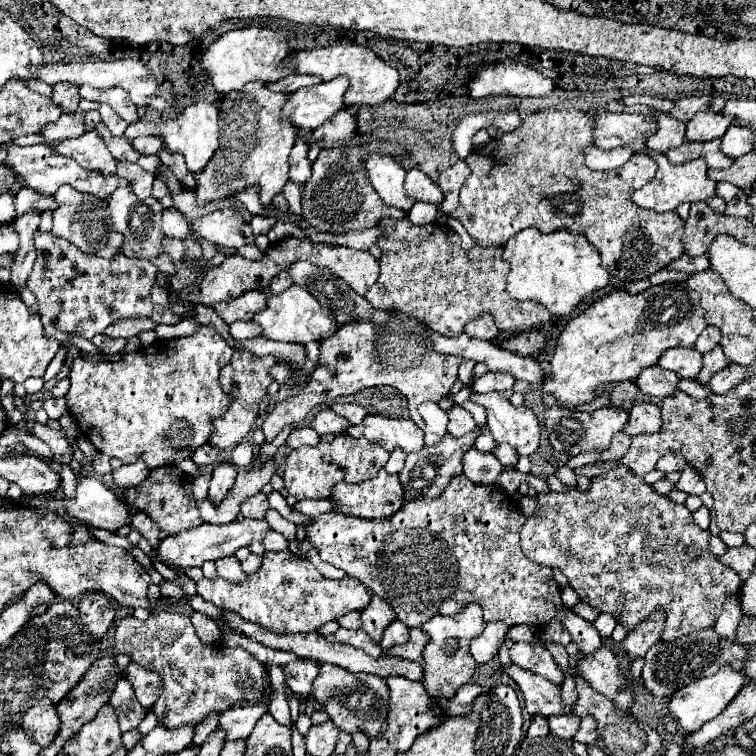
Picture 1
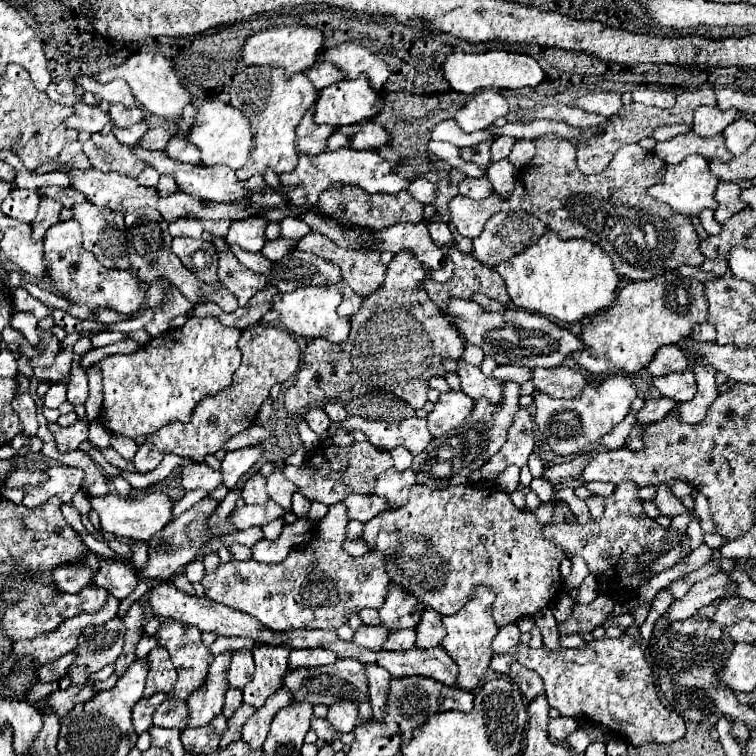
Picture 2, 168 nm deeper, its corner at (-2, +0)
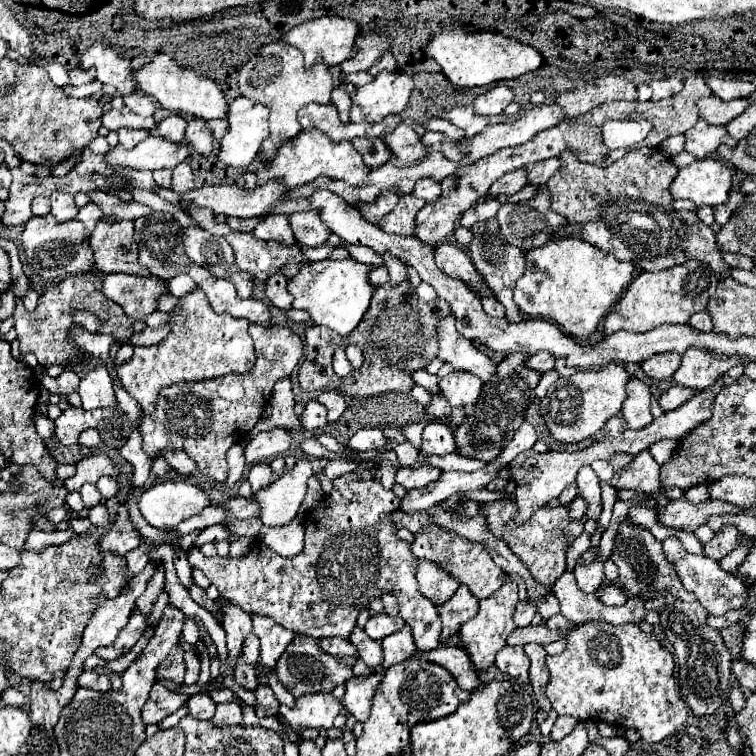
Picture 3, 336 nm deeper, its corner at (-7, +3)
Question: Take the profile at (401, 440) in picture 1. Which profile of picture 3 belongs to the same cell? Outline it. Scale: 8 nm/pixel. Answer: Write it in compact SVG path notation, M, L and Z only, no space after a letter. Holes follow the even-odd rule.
M432 421L422 431L422 453L426 455L446 455L456 451L456 439L448 425L440 421Z

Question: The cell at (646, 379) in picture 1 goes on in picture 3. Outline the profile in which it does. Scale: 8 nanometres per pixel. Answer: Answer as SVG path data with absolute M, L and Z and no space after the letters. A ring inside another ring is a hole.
M686 349L682 353L682 363L674 373L674 379L682 387L700 391L714 385L716 379L720 379L730 367L748 363L750 361L736 361L736 357L732 357L732 361L720 361L720 357L712 357L712 353L708 353L706 349Z

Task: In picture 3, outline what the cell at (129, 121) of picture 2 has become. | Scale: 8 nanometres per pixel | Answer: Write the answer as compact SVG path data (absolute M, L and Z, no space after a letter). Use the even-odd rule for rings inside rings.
M134 91L134 93L126 95L124 97L124 103L126 103L126 107L130 107L134 113L138 113L142 117L150 117L156 111L154 99L148 97L146 93L140 93L140 91Z

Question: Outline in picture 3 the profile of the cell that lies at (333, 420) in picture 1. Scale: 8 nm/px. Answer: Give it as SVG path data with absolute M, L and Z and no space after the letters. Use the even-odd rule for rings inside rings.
M318 401L306 403L304 413L300 415L300 425L304 429L322 429L326 425L326 409Z

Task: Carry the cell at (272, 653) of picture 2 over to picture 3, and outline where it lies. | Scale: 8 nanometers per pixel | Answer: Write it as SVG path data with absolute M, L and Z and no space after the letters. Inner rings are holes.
M256 613L254 617L254 633L260 637L260 657L262 657L262 665L266 665L268 669L274 669L278 657L284 653L286 645L294 639L294 633L284 629L282 625L276 625L276 621L272 621L266 615Z

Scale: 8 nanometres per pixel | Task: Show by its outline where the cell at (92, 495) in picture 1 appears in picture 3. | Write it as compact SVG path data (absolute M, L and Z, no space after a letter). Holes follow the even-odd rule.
M186 481L154 485L140 497L142 517L158 529L170 529L208 505L212 505L212 501L204 489Z

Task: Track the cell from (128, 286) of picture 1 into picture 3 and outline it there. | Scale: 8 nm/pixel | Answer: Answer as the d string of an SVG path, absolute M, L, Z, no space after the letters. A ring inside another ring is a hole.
M88 203L86 207L82 207L80 209L80 213L78 213L78 221L82 221L84 225L86 225L86 233L90 233L90 231L94 231L94 227L96 227L96 221L100 221L102 219L102 211L100 211L100 207L96 207L96 203Z

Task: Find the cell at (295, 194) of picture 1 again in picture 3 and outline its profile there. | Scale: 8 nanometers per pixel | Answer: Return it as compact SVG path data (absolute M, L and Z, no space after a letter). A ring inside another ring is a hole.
M310 129L310 131L300 131L292 141L286 141L274 159L266 163L266 159L258 153L258 157L252 161L252 169L248 169L258 177L258 185L266 185L272 179L280 179L280 185L286 189L294 189L298 185L306 185L314 181L320 175L328 175L332 179L340 179L348 185L362 185L370 173L370 167L362 161L362 155L354 149L350 141L342 143L332 143L322 131Z

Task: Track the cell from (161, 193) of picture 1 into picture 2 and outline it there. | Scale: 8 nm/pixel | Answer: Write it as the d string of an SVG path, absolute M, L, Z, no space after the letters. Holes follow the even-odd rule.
M161 176L161 180L159 180L159 184L157 184L157 192L159 192L159 196L169 196L169 194L173 194L173 192L177 192L177 186L175 186L175 182L173 182L173 178L171 176Z

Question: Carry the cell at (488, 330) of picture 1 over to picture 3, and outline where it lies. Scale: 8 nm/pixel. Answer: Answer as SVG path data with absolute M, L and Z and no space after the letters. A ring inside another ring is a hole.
M494 295L482 297L482 305L484 305L484 311L486 311L490 317L504 317L504 305L500 305Z

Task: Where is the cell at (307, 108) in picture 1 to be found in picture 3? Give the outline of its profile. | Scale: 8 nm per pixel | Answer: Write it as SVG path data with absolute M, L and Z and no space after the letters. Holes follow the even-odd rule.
M382 71L372 83L358 87L350 117L356 123L378 123L390 113L400 113L406 107L412 89L414 79L410 73Z

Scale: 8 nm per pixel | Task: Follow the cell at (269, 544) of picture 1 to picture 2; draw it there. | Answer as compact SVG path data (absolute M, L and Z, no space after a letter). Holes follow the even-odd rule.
M273 520L273 522L265 524L265 526L263 526L265 538L267 538L267 540L277 540L279 534L281 534L281 530L283 530L283 524L285 524L283 520Z

